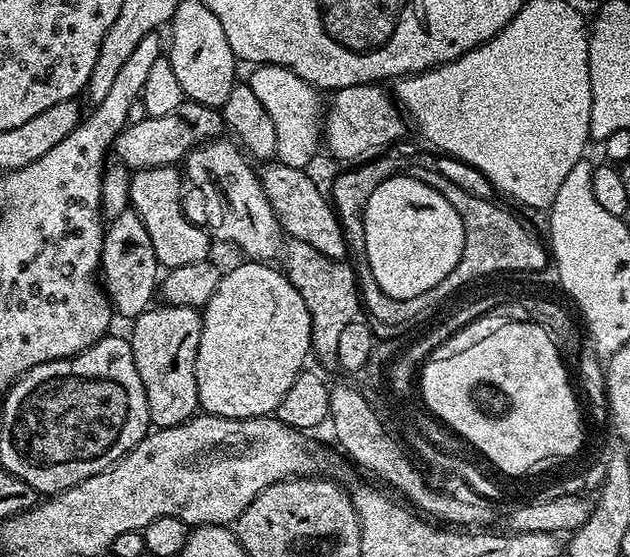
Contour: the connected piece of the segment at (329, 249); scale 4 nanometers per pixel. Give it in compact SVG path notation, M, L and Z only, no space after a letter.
M271 160L266 163L264 170L258 171L259 183L277 216L283 225L284 235L297 238L305 244L313 244L317 252L336 260L348 257L347 245L335 216L335 208L330 201L317 192L316 186L306 175L304 169L289 168L287 162Z

